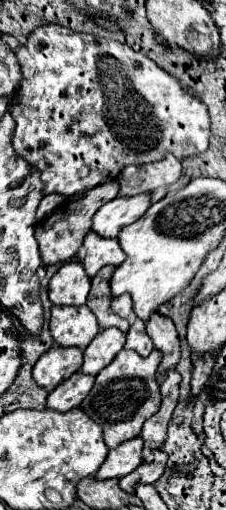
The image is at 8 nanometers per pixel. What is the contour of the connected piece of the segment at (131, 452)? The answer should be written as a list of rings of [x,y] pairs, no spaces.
[[[141,437],[129,439],[125,443],[121,443],[119,447],[111,449],[107,459],[103,461],[103,465],[97,469],[95,477],[97,479],[121,479],[127,473],[131,473],[135,467],[139,467],[141,463],[141,449],[143,449],[143,441]]]

